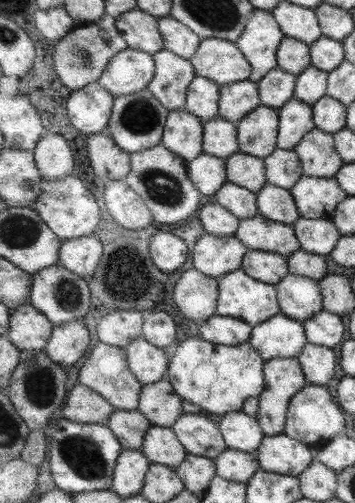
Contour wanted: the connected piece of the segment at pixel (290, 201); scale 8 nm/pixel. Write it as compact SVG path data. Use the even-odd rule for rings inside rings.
M266 182L257 192L259 214L282 224L293 225L301 214L295 196L287 188Z

